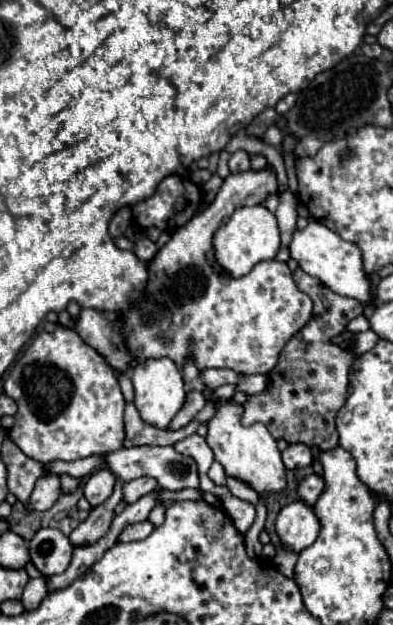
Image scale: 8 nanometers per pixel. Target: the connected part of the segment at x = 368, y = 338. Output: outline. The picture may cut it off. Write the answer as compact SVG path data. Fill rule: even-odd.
M367 330L367 332L361 332L361 334L357 334L357 348L355 348L355 352L357 354L365 354L367 350L371 350L375 344L377 344L377 334L373 332L373 330Z

